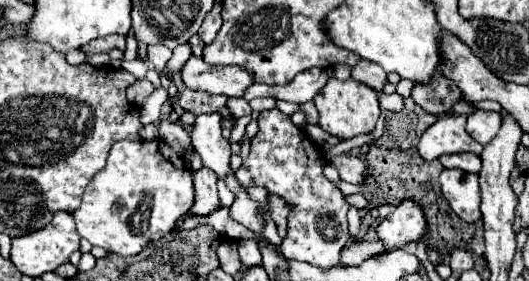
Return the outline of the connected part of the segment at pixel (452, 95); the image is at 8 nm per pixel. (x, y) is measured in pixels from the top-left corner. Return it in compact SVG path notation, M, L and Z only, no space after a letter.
M435 77L431 85L415 85L411 99L431 115L447 115L463 99L461 89L447 77Z

